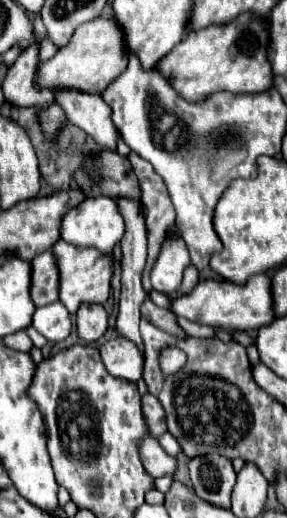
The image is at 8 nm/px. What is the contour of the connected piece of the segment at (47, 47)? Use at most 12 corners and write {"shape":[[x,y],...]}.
{"shape":[[48,39],[40,42],[38,68],[42,62],[50,59],[57,52],[56,46]]}

